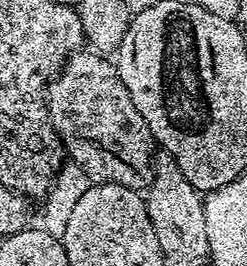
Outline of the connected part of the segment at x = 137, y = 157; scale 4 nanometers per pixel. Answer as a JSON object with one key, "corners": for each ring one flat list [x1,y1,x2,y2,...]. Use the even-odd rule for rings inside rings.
{"corners":[[89,49,74,51,49,84,45,104,68,158,82,167,94,184,114,183,138,193,148,189,153,180,155,140,147,121,143,121,139,109,135,109,135,101,131,101,131,93,127,93,127,85,123,85,116,66,106,56]]}

